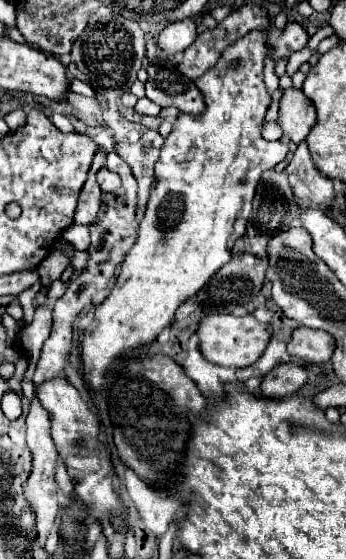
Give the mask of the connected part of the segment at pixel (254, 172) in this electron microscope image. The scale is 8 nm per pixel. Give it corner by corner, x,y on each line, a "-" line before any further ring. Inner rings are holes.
251,30
249,34
245,34
243,38
239,38
235,44
231,44
229,48
223,50
223,56
221,56
221,62
219,66
215,64
211,70
207,70
201,78
193,80
195,86
199,88
199,92
203,94
205,98
205,112
201,114
185,114
185,112
179,112
177,120
175,120
175,126
173,126
173,132
165,138
165,144
161,148
161,154
159,154
159,160
155,162
155,184
151,186
151,194
149,194
149,200
147,200
147,210
145,210
145,216
141,218
139,222
139,238
137,242
133,244
133,248
125,254
125,260
121,264
121,272
119,272
119,278
111,290
111,294
95,308
95,318
93,322
89,324
89,328
85,330
85,338
83,338
83,344
81,344
81,360
83,360
83,374
85,378
89,380
91,388
93,390
99,390
103,386
103,380
105,380
105,370
109,368
109,364
113,362
119,362
125,352
129,348
137,348
141,344
149,344
153,342
159,332
171,324
173,320
173,314
175,310
193,294
197,294
201,290
201,286
223,266
227,264
227,260
231,260
231,248
229,248
229,240
231,240
231,234
233,234
233,240
237,238
239,232
243,232
237,224
241,218
247,218
247,212
251,210
251,202
253,202
253,196
255,196
255,186
259,182
259,176
261,172
273,168
275,164
279,164
287,154
289,154
289,148
287,144
283,144
281,140
275,140
275,142
267,142
261,138
261,128
263,128
263,122
265,122
265,112
271,104
271,96
265,88
265,82
263,82
263,60
267,56
267,32
265,30

